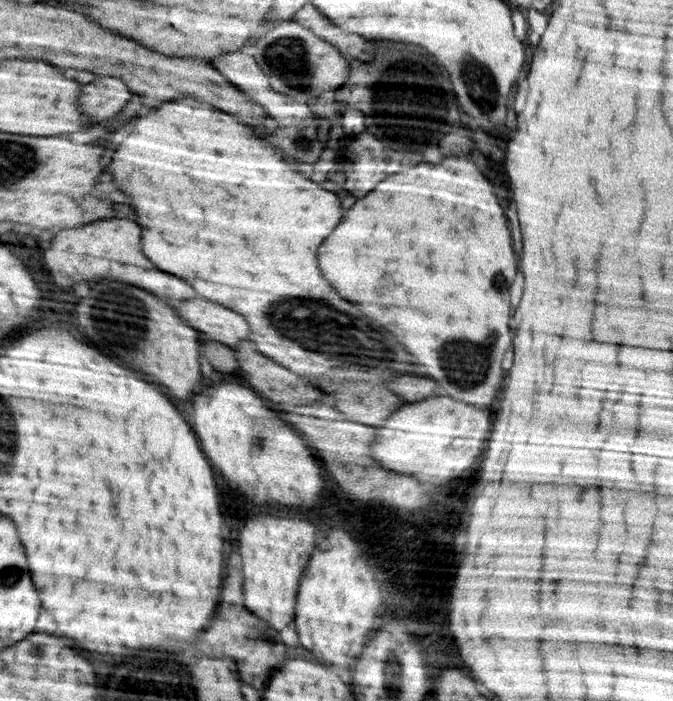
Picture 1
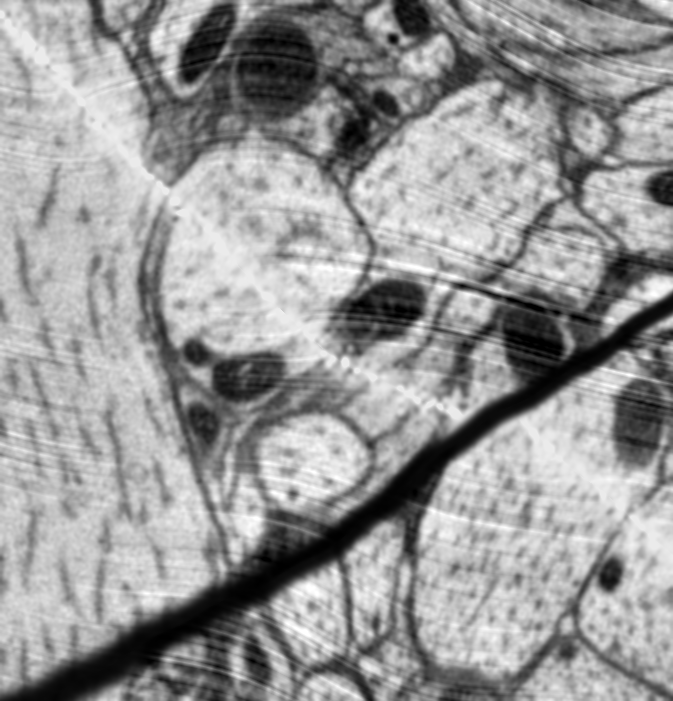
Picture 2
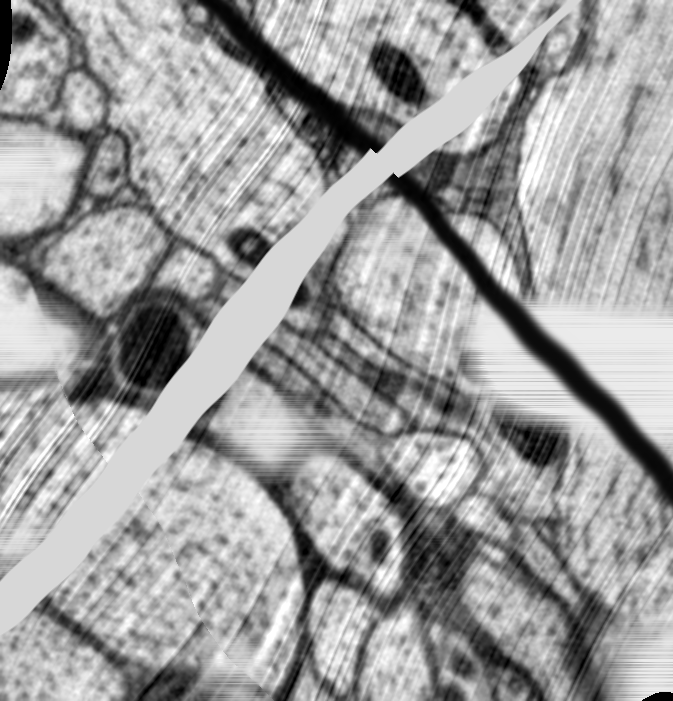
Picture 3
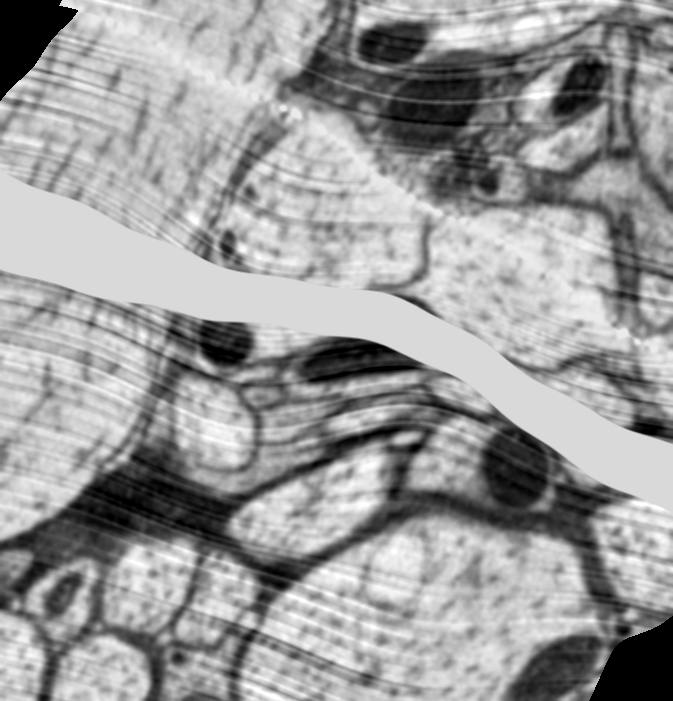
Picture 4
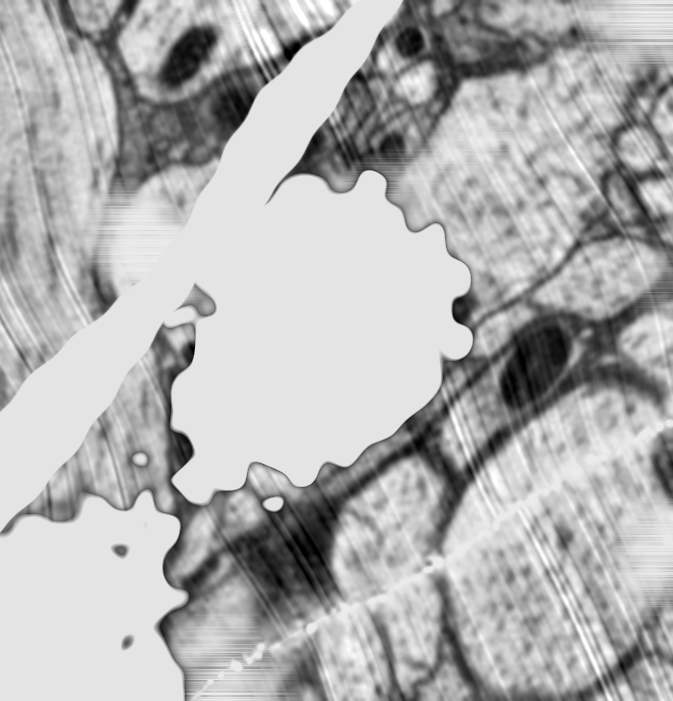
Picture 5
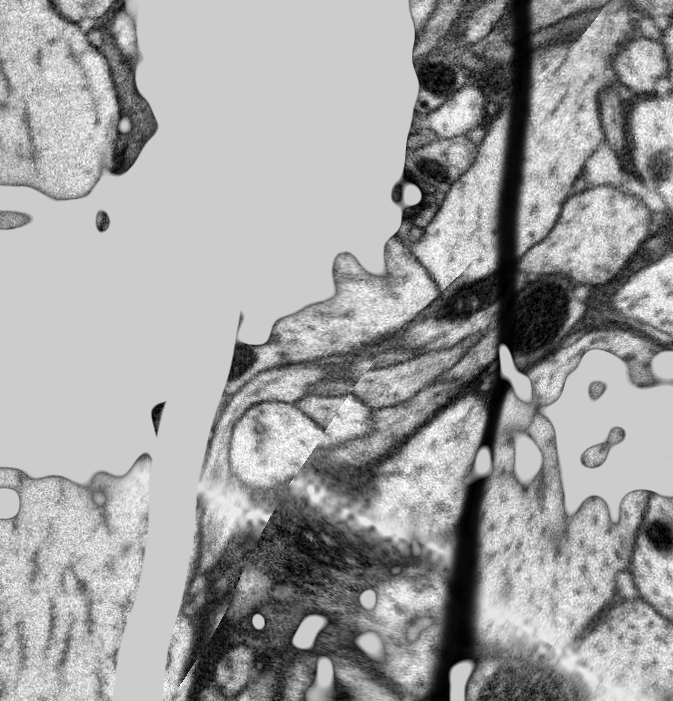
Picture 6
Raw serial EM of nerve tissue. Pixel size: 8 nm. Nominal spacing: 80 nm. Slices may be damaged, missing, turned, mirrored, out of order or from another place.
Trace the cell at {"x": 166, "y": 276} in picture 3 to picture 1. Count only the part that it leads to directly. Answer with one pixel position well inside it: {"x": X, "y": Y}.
{"x": 201, "y": 315}

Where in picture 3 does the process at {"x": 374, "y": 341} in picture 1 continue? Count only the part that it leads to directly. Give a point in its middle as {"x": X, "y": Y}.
{"x": 230, "y": 170}

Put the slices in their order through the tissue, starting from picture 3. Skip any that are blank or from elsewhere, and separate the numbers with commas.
3, 5, 6, 2, 4, 1

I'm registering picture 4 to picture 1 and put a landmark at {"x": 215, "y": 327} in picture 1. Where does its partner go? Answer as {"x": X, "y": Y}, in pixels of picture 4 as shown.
{"x": 448, "y": 396}

